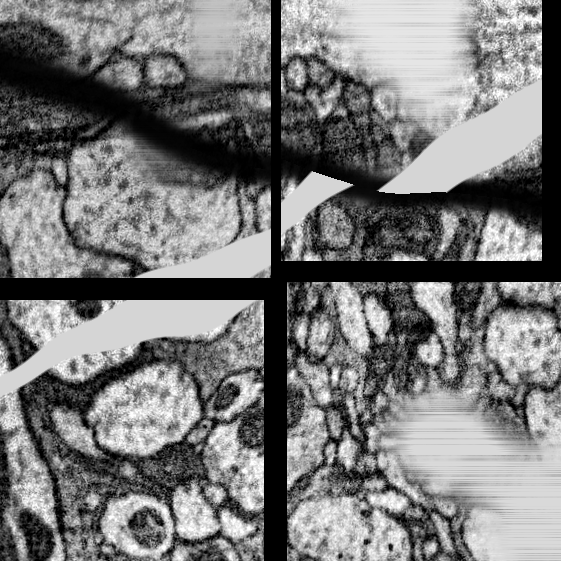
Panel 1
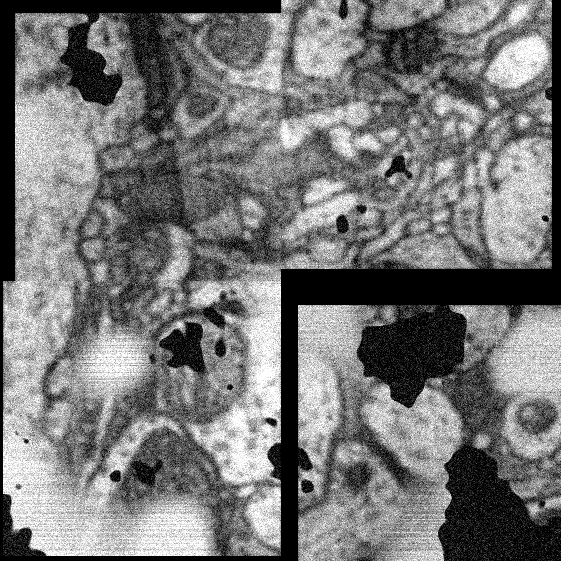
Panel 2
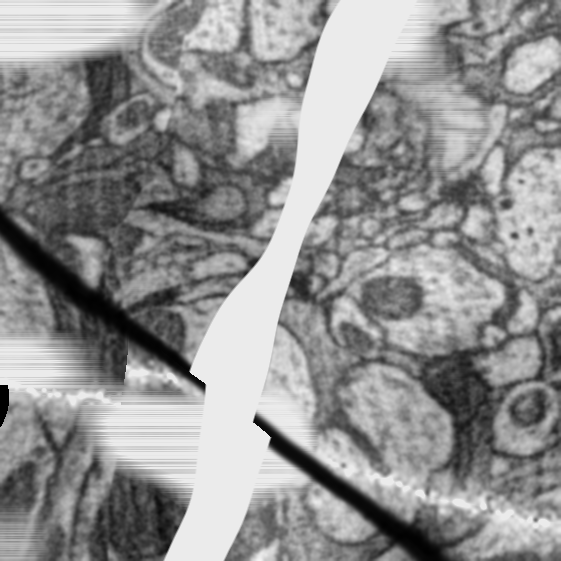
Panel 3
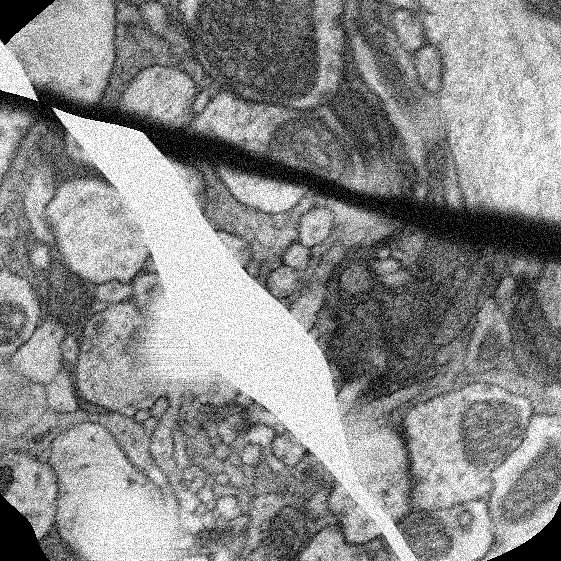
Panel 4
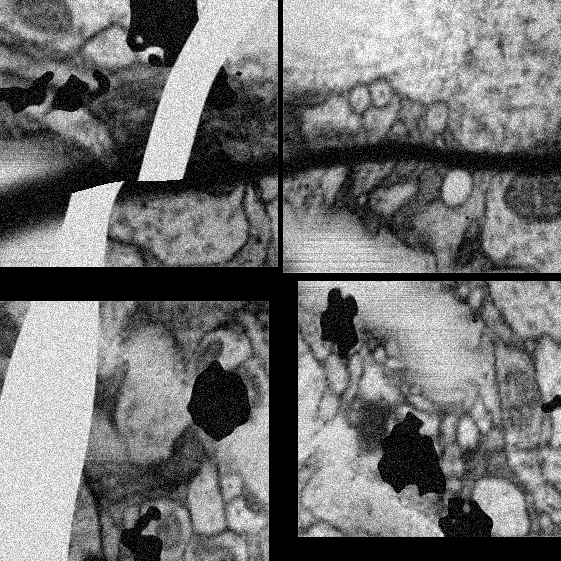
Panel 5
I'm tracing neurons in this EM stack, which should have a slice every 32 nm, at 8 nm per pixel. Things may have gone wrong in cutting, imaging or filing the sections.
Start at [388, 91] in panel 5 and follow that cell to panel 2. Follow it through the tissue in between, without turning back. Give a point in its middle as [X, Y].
[93, 223]

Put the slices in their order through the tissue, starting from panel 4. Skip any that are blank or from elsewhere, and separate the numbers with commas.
4, 2, 1, 3, 5

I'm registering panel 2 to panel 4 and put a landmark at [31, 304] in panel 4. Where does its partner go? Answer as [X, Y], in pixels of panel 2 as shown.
[509, 414]

